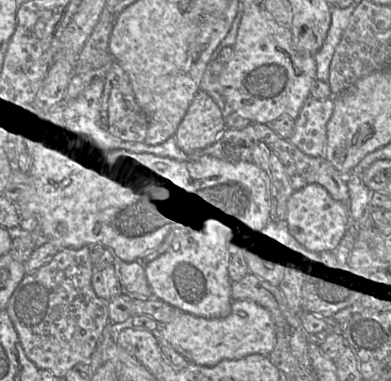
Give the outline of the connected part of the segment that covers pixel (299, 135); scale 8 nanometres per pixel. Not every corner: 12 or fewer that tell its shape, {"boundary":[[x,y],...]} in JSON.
{"boundary":[[333,97],[305,100],[288,141],[324,157]]}

